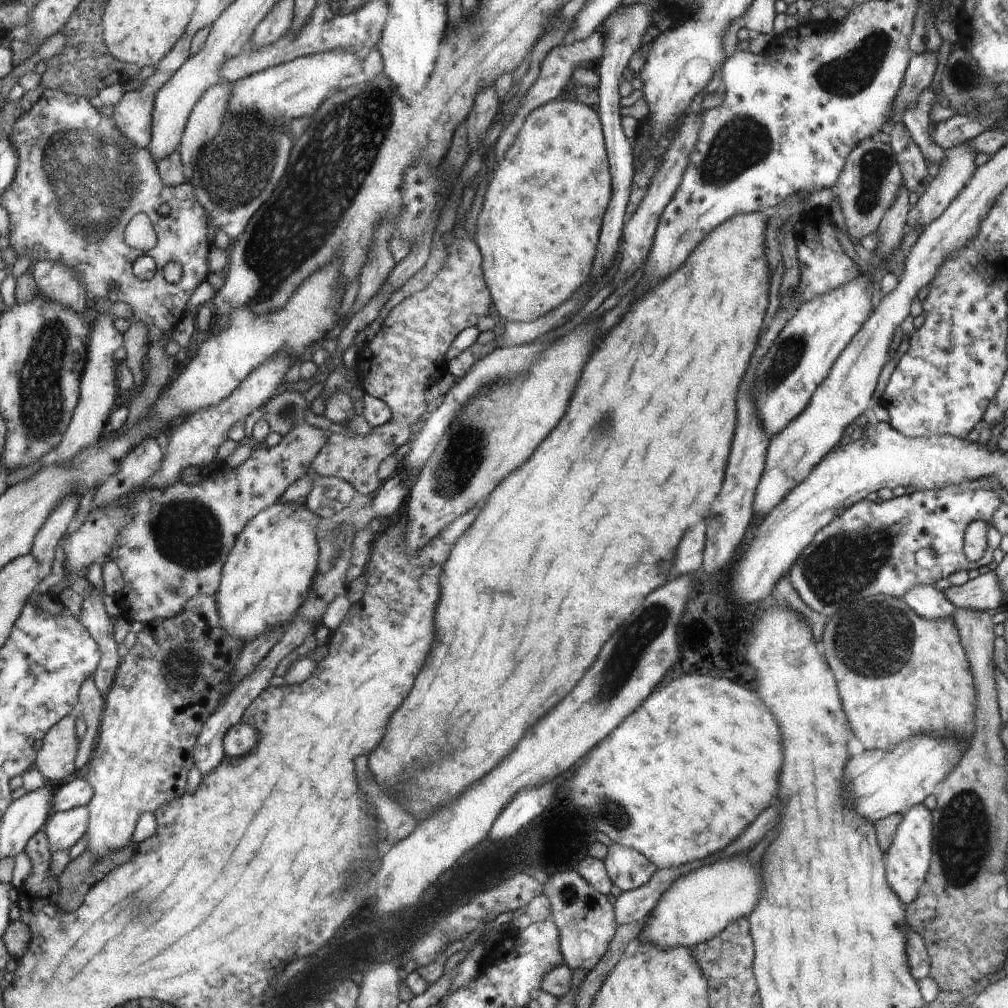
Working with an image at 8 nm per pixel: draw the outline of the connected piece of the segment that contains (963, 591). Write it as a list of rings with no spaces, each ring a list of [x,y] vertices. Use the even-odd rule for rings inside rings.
[[[995,570],[945,590],[944,596],[956,607],[979,611],[1001,609],[1005,602]]]

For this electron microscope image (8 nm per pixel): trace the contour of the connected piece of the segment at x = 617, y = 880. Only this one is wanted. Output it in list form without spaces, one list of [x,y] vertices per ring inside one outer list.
[[[616,843],[607,848],[603,863],[612,884],[623,891],[631,891],[652,880],[657,868],[646,856]]]

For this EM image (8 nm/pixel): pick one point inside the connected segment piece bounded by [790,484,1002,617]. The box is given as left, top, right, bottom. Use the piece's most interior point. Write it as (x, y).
(890, 547)

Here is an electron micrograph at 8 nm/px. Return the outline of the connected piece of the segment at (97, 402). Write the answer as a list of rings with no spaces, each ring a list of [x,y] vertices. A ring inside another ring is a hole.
[[[102,311],[95,322],[91,334],[88,366],[83,378],[81,390],[83,396],[80,399],[80,406],[76,410],[75,419],[72,420],[67,435],[64,436],[64,442],[60,444],[54,453],[47,456],[46,464],[68,464],[68,462],[72,462],[84,450],[98,446],[110,427],[114,406],[116,406],[118,394],[120,394],[120,390],[118,390],[118,367],[120,362],[116,359],[116,352],[125,347],[126,344],[125,334],[116,328],[116,320],[117,318],[114,318],[112,314],[104,314]]]

